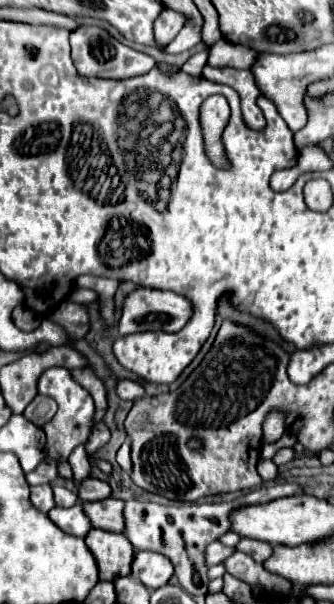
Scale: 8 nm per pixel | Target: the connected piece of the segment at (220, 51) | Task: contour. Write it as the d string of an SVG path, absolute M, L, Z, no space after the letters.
M219 40L217 44L213 44L209 48L209 64L211 66L251 68L255 58L257 58L255 50L241 46L241 44L233 44L229 40Z

